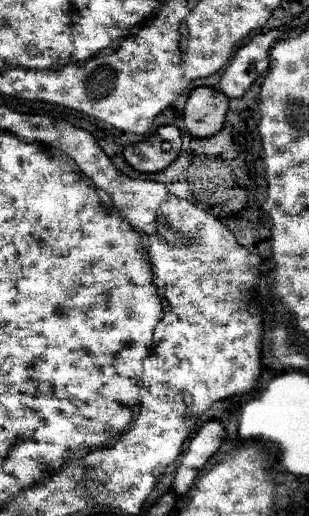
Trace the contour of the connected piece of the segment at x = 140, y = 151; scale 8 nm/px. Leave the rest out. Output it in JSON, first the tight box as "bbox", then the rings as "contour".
{"bbox":[124,126,180,172],"contour":[[[160,126],[150,138],[126,148],[124,156],[140,172],[158,172],[178,156],[180,142],[176,126]]]}

